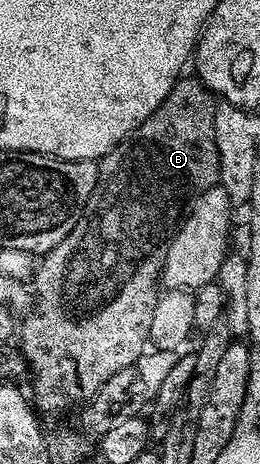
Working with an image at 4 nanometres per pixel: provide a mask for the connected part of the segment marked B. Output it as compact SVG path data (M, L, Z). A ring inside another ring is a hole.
M197 76L179 77L164 103L134 130L132 140L121 141L97 162L96 187L76 227L37 262L32 278L36 294L34 314L20 323L20 357L34 376L32 401L43 414L70 409L73 405L85 406L116 371L131 368L147 351L152 311L160 296L162 264L168 247L194 198L218 184L215 104L210 90Z

